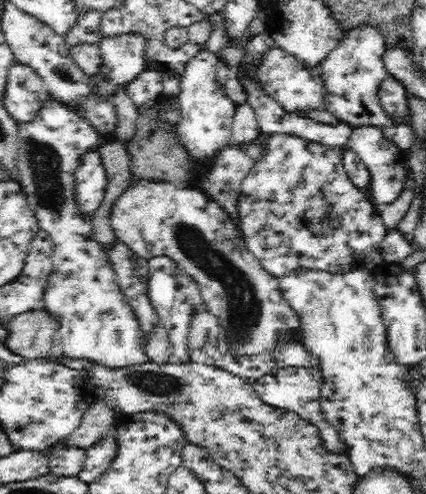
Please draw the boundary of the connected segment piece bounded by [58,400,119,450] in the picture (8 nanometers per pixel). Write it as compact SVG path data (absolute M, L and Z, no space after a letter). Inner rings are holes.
M106 401L95 402L85 414L83 423L72 434L60 440L58 445L87 450L110 430L110 426L118 419L118 416L118 412L110 408Z

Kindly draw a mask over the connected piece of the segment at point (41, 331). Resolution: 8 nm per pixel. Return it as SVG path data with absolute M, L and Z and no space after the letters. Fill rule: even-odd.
M45 310L19 314L8 325L5 347L27 361L52 358L52 336L57 325L58 321Z

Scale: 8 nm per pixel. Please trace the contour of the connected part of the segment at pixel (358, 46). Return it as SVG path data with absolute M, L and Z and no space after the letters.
M376 27L353 28L347 33L347 39L340 41L319 66L322 75L322 106L337 120L351 122L355 126L386 127L391 122L381 107L379 94L382 83L394 78L385 61L389 49L384 45L384 38Z

